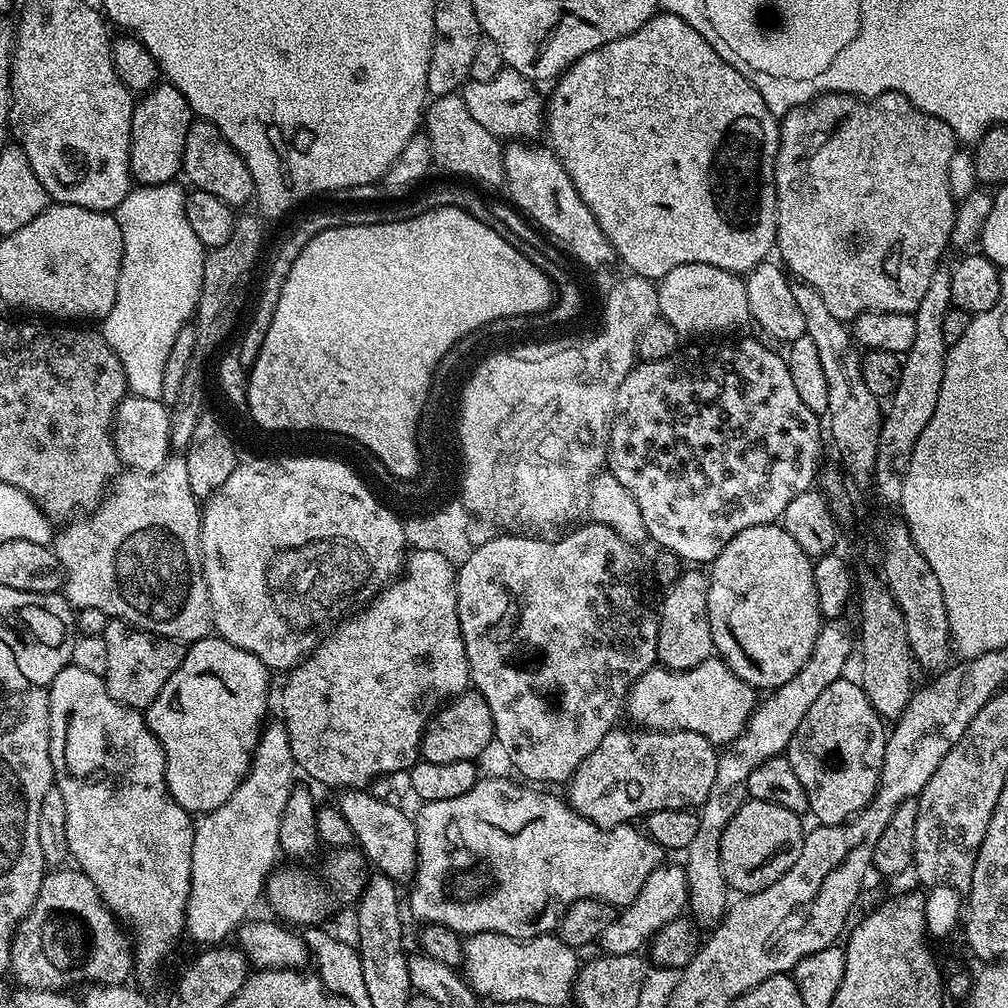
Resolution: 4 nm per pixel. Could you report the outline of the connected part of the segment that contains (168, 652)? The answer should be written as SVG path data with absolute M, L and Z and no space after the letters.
M109 619L103 638L106 642L107 665L102 679L110 698L137 710L146 710L154 698L158 698L158 690L162 690L170 674L178 670L186 651L183 643L144 631L125 620Z

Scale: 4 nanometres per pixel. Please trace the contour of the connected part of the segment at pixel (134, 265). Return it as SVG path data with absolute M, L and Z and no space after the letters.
M173 182L133 187L127 198L114 209L116 221L122 230L124 253L114 310L110 310L108 317L102 321L104 337L122 362L131 395L155 400L161 399L162 372L174 340L178 332L189 323L195 306L200 301L206 255L204 244L194 238L194 229L186 218L185 189L180 189L178 185L179 183Z

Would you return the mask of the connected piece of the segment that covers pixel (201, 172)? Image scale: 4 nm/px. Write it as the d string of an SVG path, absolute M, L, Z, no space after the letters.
M193 119L190 130L186 134L186 150L184 151L183 175L188 175L191 187L198 192L214 194L214 198L222 198L222 202L239 206L253 199L256 187L252 181L250 170L246 170L246 162L226 142L226 138L213 124L205 120Z

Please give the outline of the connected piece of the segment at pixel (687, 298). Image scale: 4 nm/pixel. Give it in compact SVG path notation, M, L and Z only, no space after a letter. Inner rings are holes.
M702 262L674 266L670 274L658 281L658 306L660 316L670 326L674 326L677 334L684 332L688 338L704 338L707 332L728 332L739 324L749 323L748 303L746 302L746 286L737 273L727 272L718 266L710 266Z

